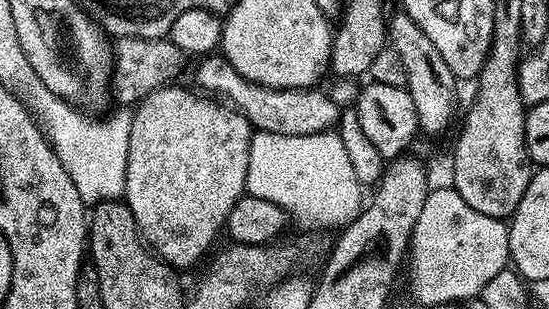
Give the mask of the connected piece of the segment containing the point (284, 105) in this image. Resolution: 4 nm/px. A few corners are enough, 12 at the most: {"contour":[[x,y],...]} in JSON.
{"contour":[[220,53],[197,83],[257,131],[333,131],[342,108],[313,87],[249,83]]}

